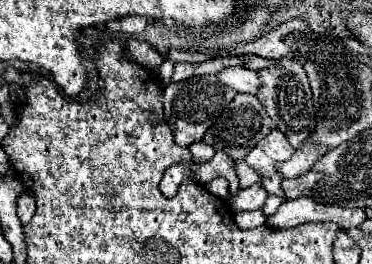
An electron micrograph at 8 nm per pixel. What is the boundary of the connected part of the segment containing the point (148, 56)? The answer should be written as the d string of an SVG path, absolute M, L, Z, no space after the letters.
M128 39L128 49L124 53L124 59L132 59L134 63L140 63L150 69L160 67L164 61L162 55L148 41L136 41L136 39Z

